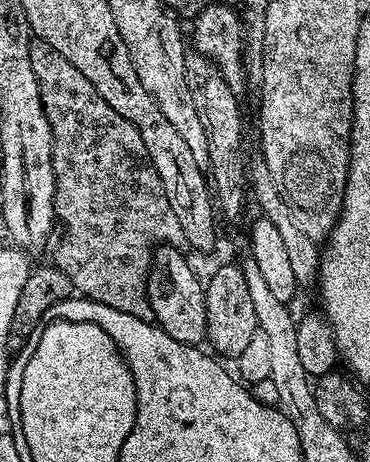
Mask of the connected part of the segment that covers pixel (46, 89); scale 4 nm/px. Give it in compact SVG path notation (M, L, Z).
M33 38L30 49L30 65L34 68L34 77L38 77L38 89L42 97L42 105L46 117L52 127L52 168L56 178L56 217L62 230L59 232L60 244L56 247L54 266L62 269L66 277L70 277L73 292L85 299L93 299L96 303L110 305L110 309L118 309L118 313L130 313L130 317L138 317L138 321L152 323L154 309L148 296L148 273L150 270L149 252L136 251L140 243L140 235L136 231L127 231L120 227L116 219L108 219L108 211L99 207L94 200L88 199L88 191L84 187L120 187L120 203L128 210L128 223L136 227L140 218L145 215L150 222L156 223L160 231L164 231L165 240L173 244L184 243L182 225L178 225L176 214L172 208L169 188L160 180L156 172L157 165L148 155L146 145L142 145L142 133L122 113L113 109L107 101L46 41Z

